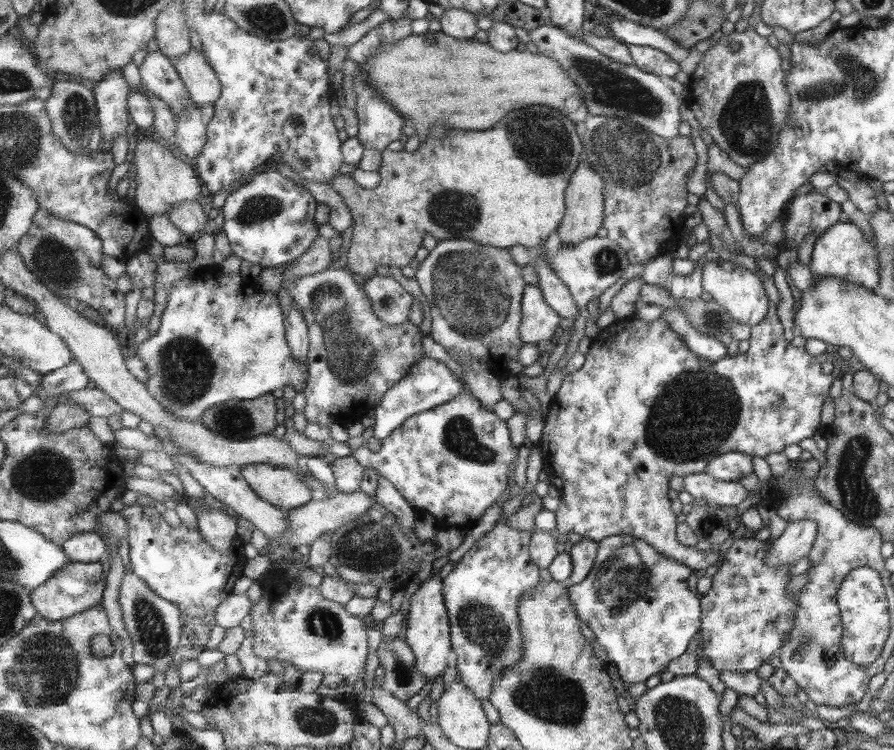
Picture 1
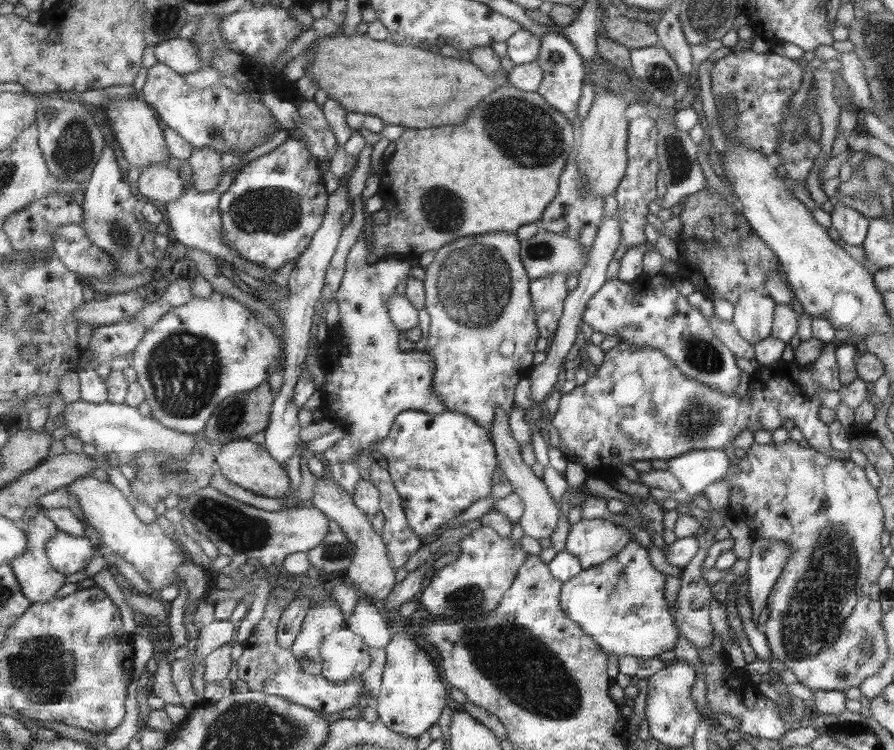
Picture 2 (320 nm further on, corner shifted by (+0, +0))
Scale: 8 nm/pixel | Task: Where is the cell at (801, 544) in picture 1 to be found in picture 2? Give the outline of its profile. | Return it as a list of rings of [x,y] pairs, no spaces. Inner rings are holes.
[[[753,539],[751,544],[745,574],[748,581],[746,599],[755,621],[761,609],[766,606],[771,587],[781,574],[791,548],[775,539]]]

